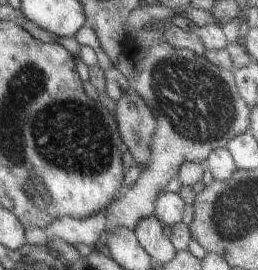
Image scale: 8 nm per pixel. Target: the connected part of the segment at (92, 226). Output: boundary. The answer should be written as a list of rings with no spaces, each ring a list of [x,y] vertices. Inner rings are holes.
[[[108,206],[100,208],[92,216],[88,218],[70,218],[70,216],[56,219],[52,224],[46,227],[46,236],[60,238],[74,247],[76,244],[88,244],[94,247],[98,240],[103,240],[102,237],[106,232],[106,210]]]

